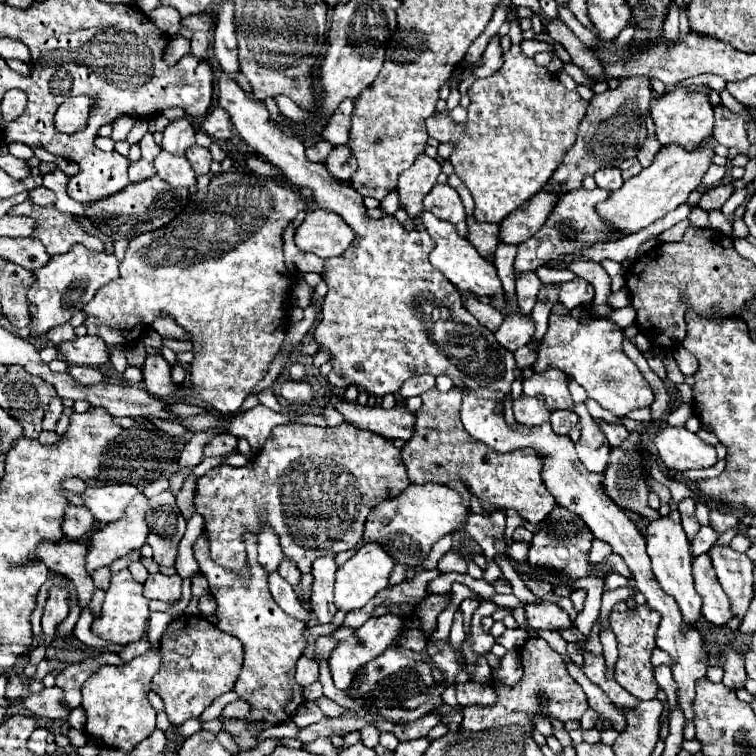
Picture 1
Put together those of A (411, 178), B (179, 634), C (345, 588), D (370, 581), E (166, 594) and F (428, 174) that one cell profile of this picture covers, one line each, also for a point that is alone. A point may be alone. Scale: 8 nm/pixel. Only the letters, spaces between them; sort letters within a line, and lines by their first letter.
A F
B
C D
E

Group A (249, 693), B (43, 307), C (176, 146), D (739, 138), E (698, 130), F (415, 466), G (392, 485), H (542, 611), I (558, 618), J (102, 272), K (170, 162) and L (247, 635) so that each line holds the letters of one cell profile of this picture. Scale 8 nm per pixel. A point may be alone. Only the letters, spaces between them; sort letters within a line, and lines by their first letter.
A L
B J
C
D
E
F
G
H I
K

